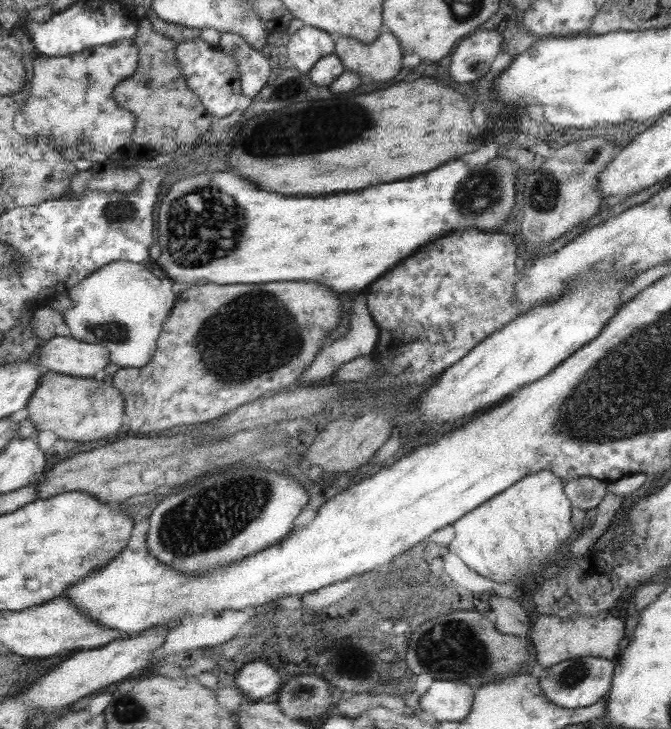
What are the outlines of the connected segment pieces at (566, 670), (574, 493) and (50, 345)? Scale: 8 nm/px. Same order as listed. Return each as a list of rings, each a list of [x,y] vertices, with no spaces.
[[[581,656],[558,662],[543,669],[539,687],[543,695],[555,706],[565,709],[581,709],[595,704],[612,686],[615,663],[605,658]]]
[[[579,477],[566,481],[565,494],[575,508],[592,513],[605,496],[605,481],[591,477]]]
[[[52,336],[39,346],[38,361],[59,375],[91,378],[110,362],[108,349],[68,336]]]

